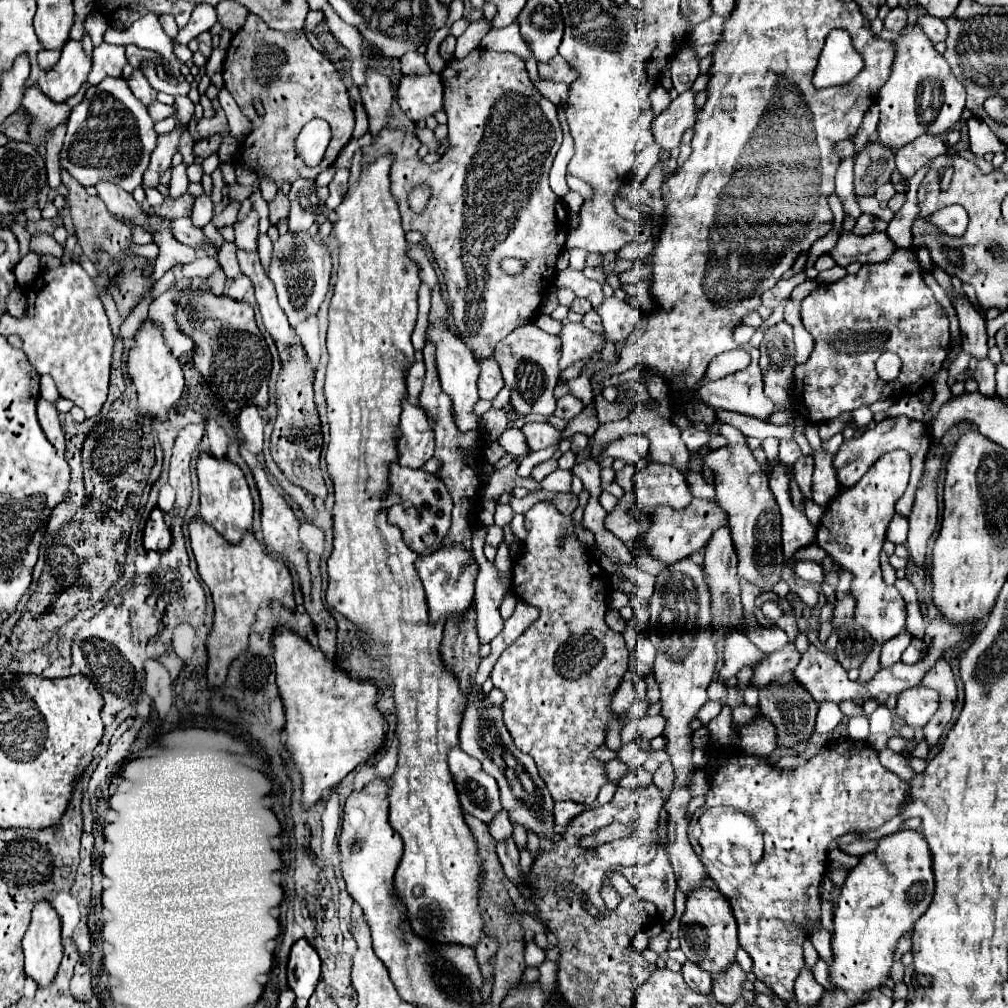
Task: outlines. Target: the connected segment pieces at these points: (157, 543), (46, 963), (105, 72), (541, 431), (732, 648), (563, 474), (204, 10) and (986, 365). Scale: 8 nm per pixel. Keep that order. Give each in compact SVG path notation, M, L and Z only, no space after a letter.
M157 507L151 511L151 517L145 525L143 545L151 551L165 551L171 545L171 529L165 525L163 511Z
M37 903L33 907L31 925L23 937L25 953L25 975L31 977L39 987L51 985L61 957L61 921L49 903Z
M99 45L93 49L93 69L89 73L89 85L99 85L105 77L121 77L127 65L125 47L119 45Z
M527 423L523 427L523 435L525 435L525 443L529 451L539 451L557 443L561 437L561 431L557 431L549 423Z
M735 631L733 635L727 637L723 655L725 655L725 665L723 665L721 671L719 671L719 675L721 675L723 679L729 679L731 675L737 675L737 671L739 671L741 667L755 667L755 665L765 657L765 653L763 653L759 647L755 647L755 645L753 645L743 633L739 633L739 631Z
M555 469L553 473L549 473L549 475L541 481L541 487L543 487L543 489L547 489L547 491L561 491L561 493L569 493L569 489L571 489L571 477L573 477L573 473L571 473L571 471Z
M197 3L195 9L193 9L193 13L191 13L189 23L185 25L185 29L179 31L177 41L179 41L181 45L187 45L187 43L189 43L191 39L195 39L199 33L209 31L215 23L217 23L215 7L213 7L213 5L207 5L207 3Z
M987 357L977 361L975 379L983 395L995 395L995 365Z

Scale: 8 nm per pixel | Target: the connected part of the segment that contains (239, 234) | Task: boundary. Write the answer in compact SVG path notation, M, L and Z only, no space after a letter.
M251 211L245 221L235 223L235 245L247 253L257 253L257 213Z

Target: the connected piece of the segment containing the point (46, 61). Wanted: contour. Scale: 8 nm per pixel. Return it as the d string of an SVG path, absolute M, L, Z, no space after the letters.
M39 51L37 55L37 63L39 69L51 69L55 65L55 61L59 59L59 53L47 53L47 51Z

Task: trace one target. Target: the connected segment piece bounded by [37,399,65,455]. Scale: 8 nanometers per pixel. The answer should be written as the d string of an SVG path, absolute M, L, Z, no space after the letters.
M39 399L37 401L37 419L41 423L43 433L51 441L51 445L57 449L59 455L63 455L65 453L65 437L63 437L61 425L59 425L59 413L57 413L55 405L45 399Z

